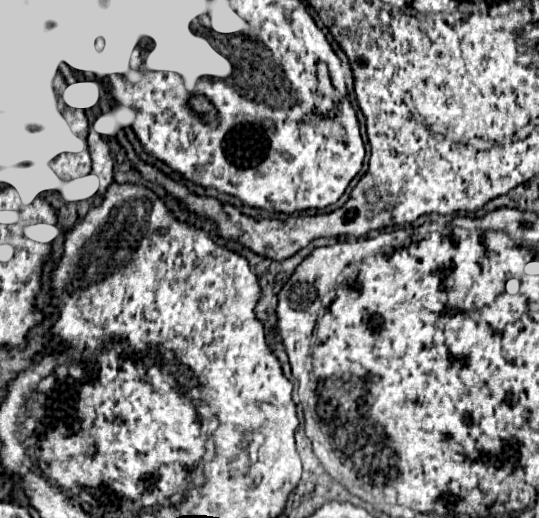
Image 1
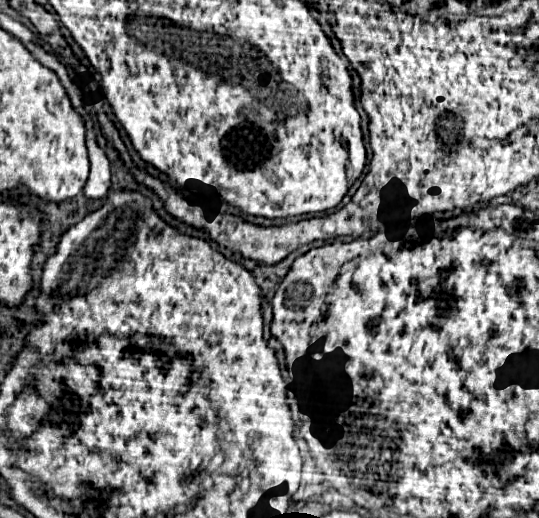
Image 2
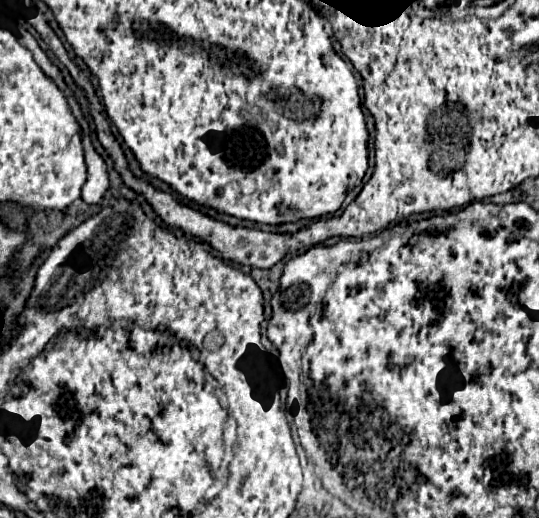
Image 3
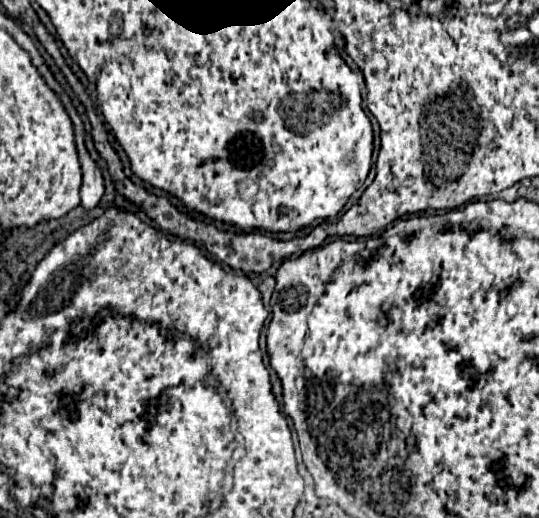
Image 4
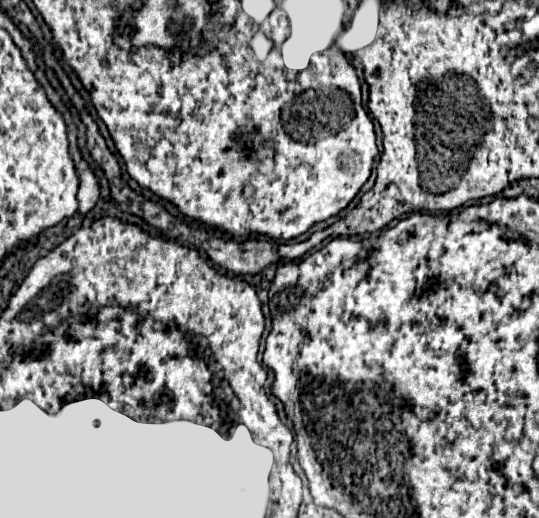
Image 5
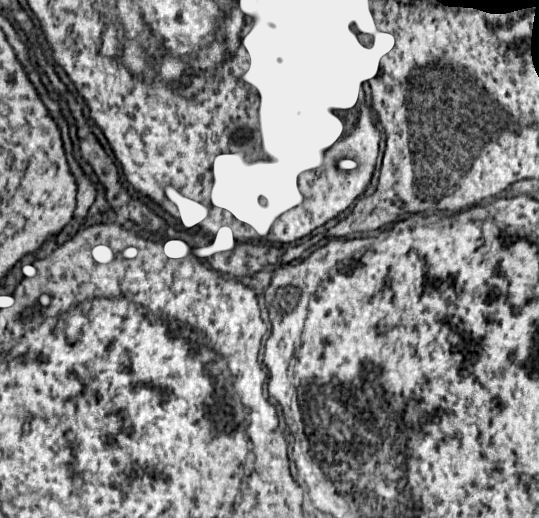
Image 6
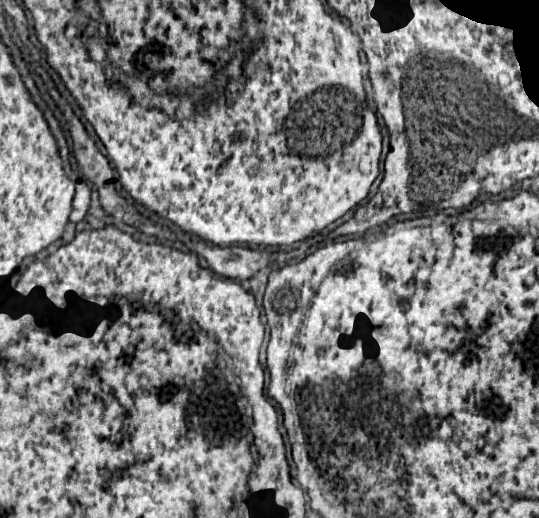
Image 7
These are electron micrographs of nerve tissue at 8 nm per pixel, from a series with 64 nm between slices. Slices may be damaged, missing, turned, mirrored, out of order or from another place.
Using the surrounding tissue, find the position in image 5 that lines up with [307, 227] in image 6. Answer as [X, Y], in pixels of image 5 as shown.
[307, 227]

